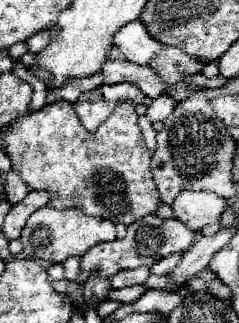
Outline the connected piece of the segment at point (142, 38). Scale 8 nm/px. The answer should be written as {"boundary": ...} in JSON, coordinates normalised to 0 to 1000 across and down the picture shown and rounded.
{"boundary":[[[556,65],[506,84],[481,108],[481,139],[531,189],[573,201],[632,201],[632,183],[657,176],[657,164],[674,164],[674,152],[690,146],[674,139],[674,127],[615,102],[590,65]]]}

